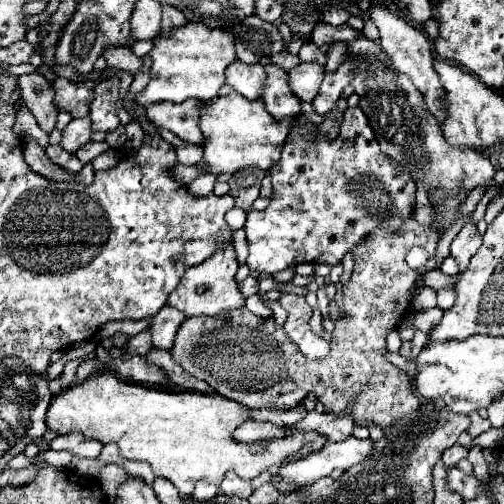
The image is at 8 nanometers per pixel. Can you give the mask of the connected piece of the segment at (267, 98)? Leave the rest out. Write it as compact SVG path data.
M267 64L267 88L263 92L263 102L267 112L277 120L293 120L301 114L301 100L291 92L287 84L287 72L277 64Z

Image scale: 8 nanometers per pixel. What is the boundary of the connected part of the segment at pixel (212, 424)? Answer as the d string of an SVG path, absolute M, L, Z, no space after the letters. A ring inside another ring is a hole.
M105 370L91 374L85 382L53 396L47 408L47 428L59 436L79 432L83 438L99 440L101 444L115 442L123 458L149 462L153 474L173 482L183 496L191 496L193 484L199 478L219 486L225 472L235 470L241 478L251 480L257 474L279 466L283 460L287 460L287 456L295 456L295 452L307 444L307 440L327 442L325 436L309 432L291 434L287 438L269 442L237 444L231 438L231 432L245 422L249 414L249 408L219 394L163 392L145 388L141 384L123 382L111 370ZM259 444L267 444L267 448L261 452Z

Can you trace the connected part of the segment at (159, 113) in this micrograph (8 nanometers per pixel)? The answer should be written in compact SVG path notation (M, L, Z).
M185 100L183 104L159 102L159 104L145 106L145 112L153 124L173 132L181 140L191 142L191 144L203 144L201 142L203 136L197 126L199 104L201 104L199 100Z

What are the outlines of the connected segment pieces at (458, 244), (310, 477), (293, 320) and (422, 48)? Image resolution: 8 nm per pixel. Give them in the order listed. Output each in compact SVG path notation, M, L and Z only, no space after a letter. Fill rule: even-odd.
M465 224L461 228L461 232L455 236L455 240L451 242L451 256L457 260L459 264L459 272L463 272L469 264L469 258L479 250L481 246L481 234L477 232L475 224Z
M347 438L343 442L327 442L323 450L315 452L315 456L309 456L307 460L297 460L295 464L283 464L279 466L277 474L283 478L279 482L281 492L289 490L289 484L293 488L301 488L307 484L313 484L315 480L329 476L335 468L349 470L351 466L363 462L373 452L373 440L357 440Z
M281 294L279 298L281 306L287 310L287 322L283 324L283 330L287 332L289 340L299 348L299 352L309 358L323 358L329 354L329 342L325 338L315 336L309 330L309 318L311 318L311 308L305 302L303 296L297 294Z
M371 6L369 16L375 22L375 26L379 28L381 48L391 56L393 68L399 72L405 72L413 80L413 84L423 92L427 108L437 116L437 120L441 120L443 118L443 104L439 104L439 96L443 96L443 86L439 84L437 72L431 68L433 52L431 52L431 42L427 38L427 34L421 32L417 26L413 26L409 20L405 20L401 14L395 14L383 6Z

